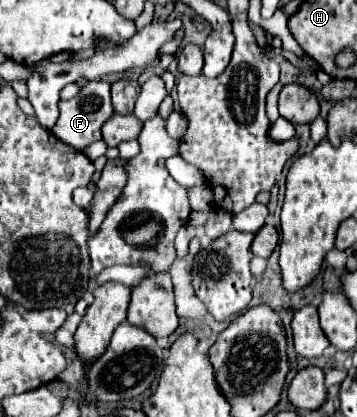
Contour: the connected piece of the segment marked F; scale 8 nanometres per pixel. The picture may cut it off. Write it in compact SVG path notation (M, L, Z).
M91 81L87 83L81 93L69 101L59 101L59 119L51 129L65 145L83 151L93 141L101 139L101 125L113 115L111 97L109 97L109 83L105 81Z

